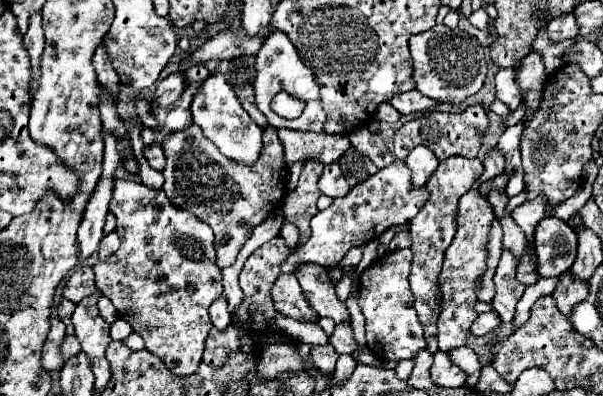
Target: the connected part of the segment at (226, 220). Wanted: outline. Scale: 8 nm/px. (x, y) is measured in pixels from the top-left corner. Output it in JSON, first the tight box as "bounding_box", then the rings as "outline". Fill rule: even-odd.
{"bounding_box":[163,123,289,269],"outline":[[[195,123],[183,131],[169,133],[163,139],[163,151],[167,157],[167,167],[163,171],[163,191],[167,199],[175,207],[191,211],[197,219],[205,221],[213,229],[217,267],[223,269],[233,265],[237,253],[251,237],[253,229],[271,213],[279,211],[287,195],[289,169],[277,129],[267,127],[263,131],[263,155],[251,167],[239,167],[239,163],[231,163],[231,159],[221,155],[215,143],[211,143]]]}

